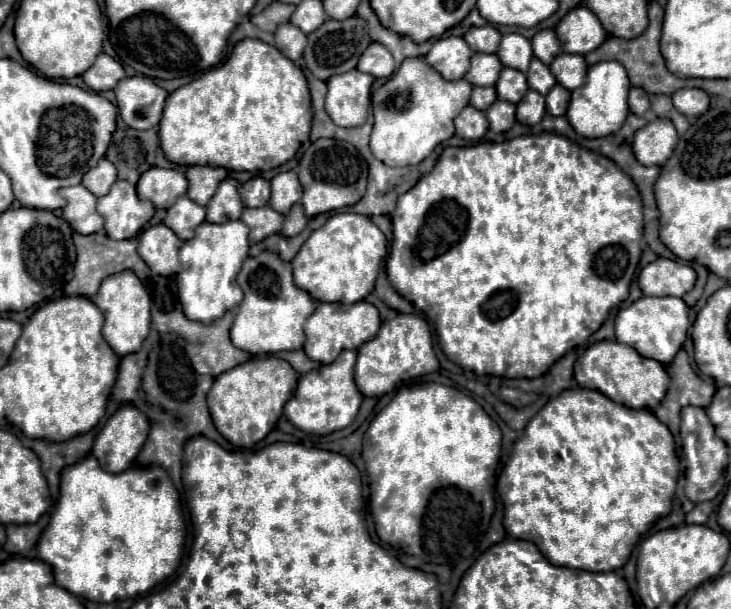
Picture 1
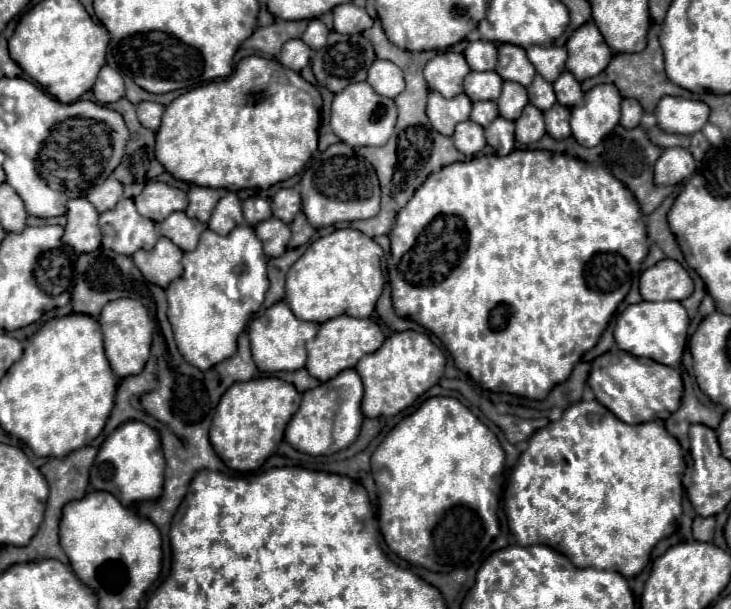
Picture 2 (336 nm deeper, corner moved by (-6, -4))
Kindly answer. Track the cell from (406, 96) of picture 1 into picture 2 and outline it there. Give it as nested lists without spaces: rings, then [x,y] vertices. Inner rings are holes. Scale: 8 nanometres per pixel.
[[[430,90],[428,104],[426,104],[426,116],[434,130],[440,134],[452,136],[458,122],[464,122],[470,116],[472,102],[466,98],[466,94],[458,94],[454,98],[444,98],[442,94]]]

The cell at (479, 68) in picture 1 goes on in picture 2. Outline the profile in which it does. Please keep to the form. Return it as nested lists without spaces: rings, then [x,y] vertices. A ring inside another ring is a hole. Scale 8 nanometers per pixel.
[[[470,72],[464,82],[464,92],[472,102],[478,100],[498,100],[502,88],[502,78],[494,72]]]

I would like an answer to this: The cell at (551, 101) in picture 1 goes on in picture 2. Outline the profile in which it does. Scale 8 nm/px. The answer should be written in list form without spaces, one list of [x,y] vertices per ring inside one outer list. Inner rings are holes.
[[[554,104],[550,110],[544,112],[544,118],[546,118],[546,132],[552,138],[560,140],[570,136],[570,108]]]

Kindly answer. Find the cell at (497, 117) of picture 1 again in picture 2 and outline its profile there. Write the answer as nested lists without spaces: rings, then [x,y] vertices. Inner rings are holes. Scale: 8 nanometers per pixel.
[[[498,116],[486,128],[486,140],[496,150],[496,154],[506,156],[514,150],[514,122]]]

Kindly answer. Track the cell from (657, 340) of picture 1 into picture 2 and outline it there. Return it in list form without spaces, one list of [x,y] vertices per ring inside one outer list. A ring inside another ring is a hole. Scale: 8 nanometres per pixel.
[[[638,302],[618,314],[614,338],[616,344],[634,356],[646,356],[660,364],[674,366],[680,362],[688,332],[688,314],[680,302]]]

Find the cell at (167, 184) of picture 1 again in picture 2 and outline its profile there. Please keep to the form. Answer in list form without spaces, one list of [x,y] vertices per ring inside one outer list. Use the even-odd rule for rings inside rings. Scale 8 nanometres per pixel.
[[[150,180],[150,182],[146,182],[142,194],[134,198],[134,202],[142,216],[146,216],[154,222],[162,222],[172,212],[186,210],[188,200],[186,200],[184,190],[168,186],[158,180]]]

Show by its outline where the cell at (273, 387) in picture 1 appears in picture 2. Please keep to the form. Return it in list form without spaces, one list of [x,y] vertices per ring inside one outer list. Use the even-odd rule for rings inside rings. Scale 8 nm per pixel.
[[[274,376],[252,378],[248,382],[232,384],[224,396],[220,398],[212,428],[210,442],[216,454],[224,460],[230,470],[236,472],[252,472],[258,470],[266,458],[274,452],[284,436],[284,428],[292,414],[298,410],[302,402],[302,394],[294,388],[294,384],[284,382]]]

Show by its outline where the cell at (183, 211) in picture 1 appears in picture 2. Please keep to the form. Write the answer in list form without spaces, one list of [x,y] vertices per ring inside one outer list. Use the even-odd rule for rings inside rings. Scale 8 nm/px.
[[[174,212],[160,222],[162,236],[170,238],[184,252],[190,252],[198,246],[202,230],[206,230],[206,224],[198,222],[196,218],[188,218],[184,212]]]

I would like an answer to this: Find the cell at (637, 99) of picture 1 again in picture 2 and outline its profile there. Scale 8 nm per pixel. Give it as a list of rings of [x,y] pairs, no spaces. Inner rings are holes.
[[[624,98],[622,100],[622,118],[620,118],[620,124],[624,128],[636,128],[640,124],[642,114],[644,114],[644,110],[642,110],[642,106],[636,100],[632,100],[632,98]]]

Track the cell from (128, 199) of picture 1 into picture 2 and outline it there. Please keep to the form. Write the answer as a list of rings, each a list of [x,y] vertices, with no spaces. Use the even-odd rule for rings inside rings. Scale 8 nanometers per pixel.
[[[122,198],[114,210],[100,214],[102,246],[132,256],[140,248],[152,248],[158,240],[154,222],[138,214],[134,200]]]

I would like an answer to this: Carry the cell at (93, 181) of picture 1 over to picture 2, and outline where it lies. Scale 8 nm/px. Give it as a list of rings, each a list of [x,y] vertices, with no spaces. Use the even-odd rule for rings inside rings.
[[[110,176],[100,186],[92,188],[92,192],[88,192],[86,198],[94,204],[94,208],[98,212],[112,210],[118,204],[118,200],[122,198],[122,184],[114,176]]]

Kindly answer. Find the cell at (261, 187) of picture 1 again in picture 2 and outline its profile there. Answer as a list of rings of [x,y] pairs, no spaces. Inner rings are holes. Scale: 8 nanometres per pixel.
[[[250,196],[242,202],[242,212],[244,212],[244,218],[250,226],[256,226],[258,222],[266,220],[272,216],[272,210],[270,210],[270,202],[268,198],[262,198],[262,196]]]

